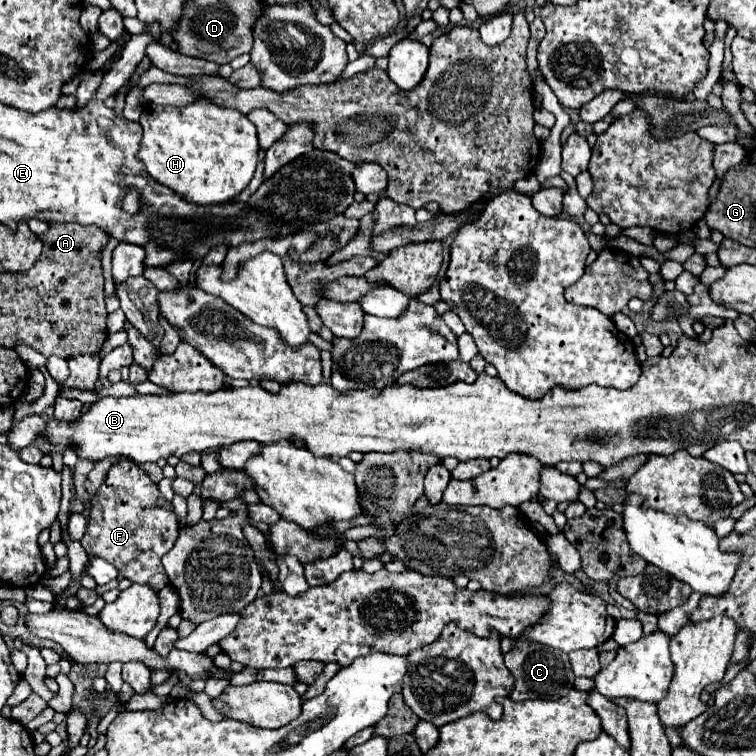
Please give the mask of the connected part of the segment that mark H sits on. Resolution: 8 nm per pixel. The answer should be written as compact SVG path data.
M196 99L182 107L146 105L140 115L144 137L138 159L158 183L170 187L196 205L226 203L252 181L258 163L258 133L248 117L236 109L222 109L210 101Z

